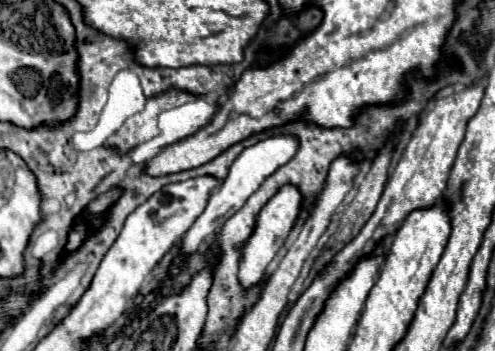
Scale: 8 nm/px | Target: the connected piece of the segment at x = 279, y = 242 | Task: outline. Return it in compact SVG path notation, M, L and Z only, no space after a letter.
M282 186L280 192L270 198L270 202L262 208L260 216L258 216L258 224L256 230L252 232L246 248L244 248L244 258L240 262L240 282L244 288L258 284L264 278L264 272L268 268L268 264L274 260L274 256L282 250L298 214L300 214L300 204L302 204L302 196L294 186Z

